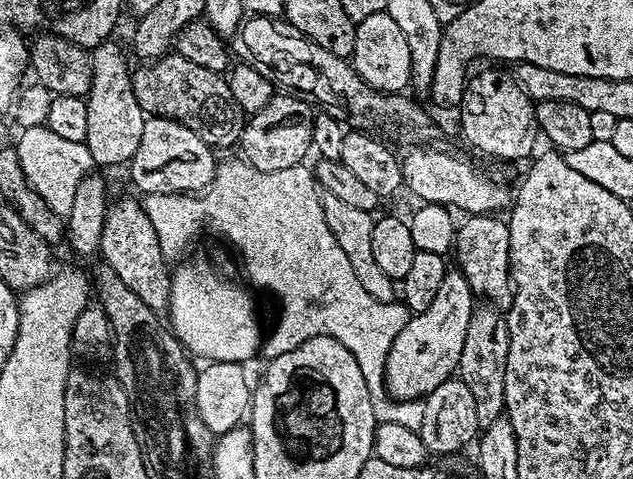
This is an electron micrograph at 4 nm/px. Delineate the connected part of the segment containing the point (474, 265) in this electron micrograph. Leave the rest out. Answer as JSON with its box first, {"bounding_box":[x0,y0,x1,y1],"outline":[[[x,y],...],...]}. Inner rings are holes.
{"bounding_box":[454,214,513,308],"outline":[[[474,214],[468,215],[465,222],[458,225],[454,235],[454,249],[457,254],[456,269],[467,280],[467,284],[474,292],[474,295],[483,297],[492,305],[498,308],[508,308],[513,303],[513,284],[511,281],[511,271],[509,269],[509,248],[510,248],[510,230],[508,223],[498,215]]]}

